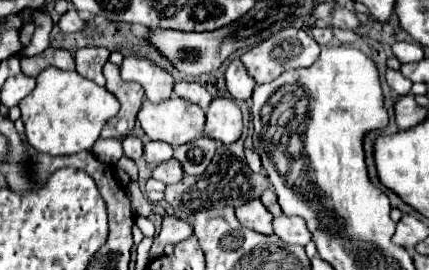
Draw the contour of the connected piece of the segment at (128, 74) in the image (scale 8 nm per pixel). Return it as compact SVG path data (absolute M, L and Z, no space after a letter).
M137 55L125 57L121 63L121 77L139 83L151 103L161 103L173 95L173 75L149 59Z

